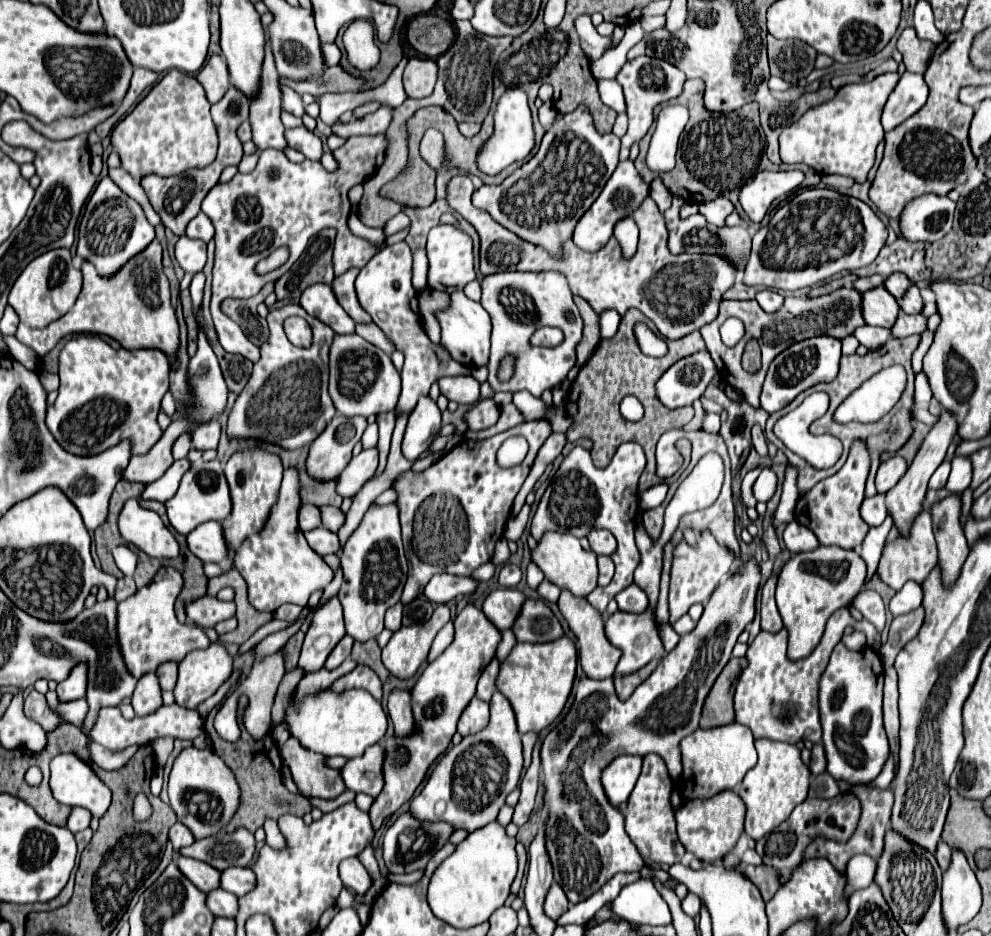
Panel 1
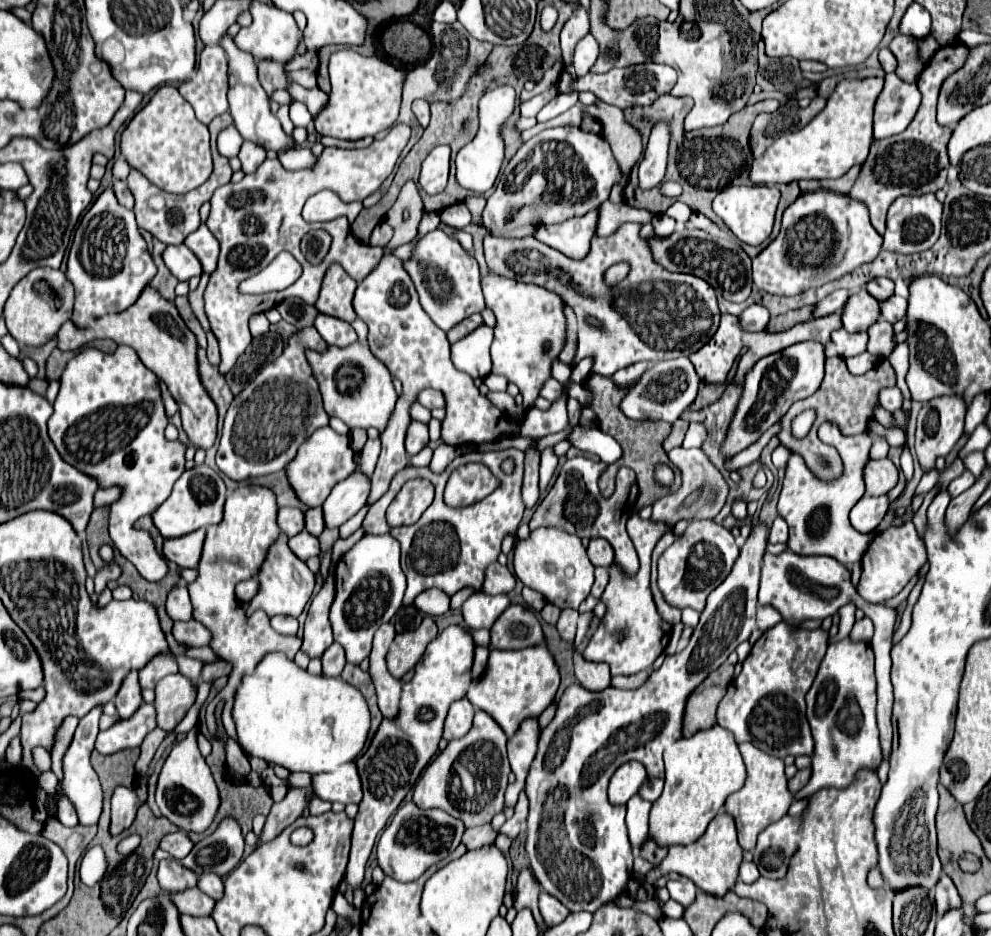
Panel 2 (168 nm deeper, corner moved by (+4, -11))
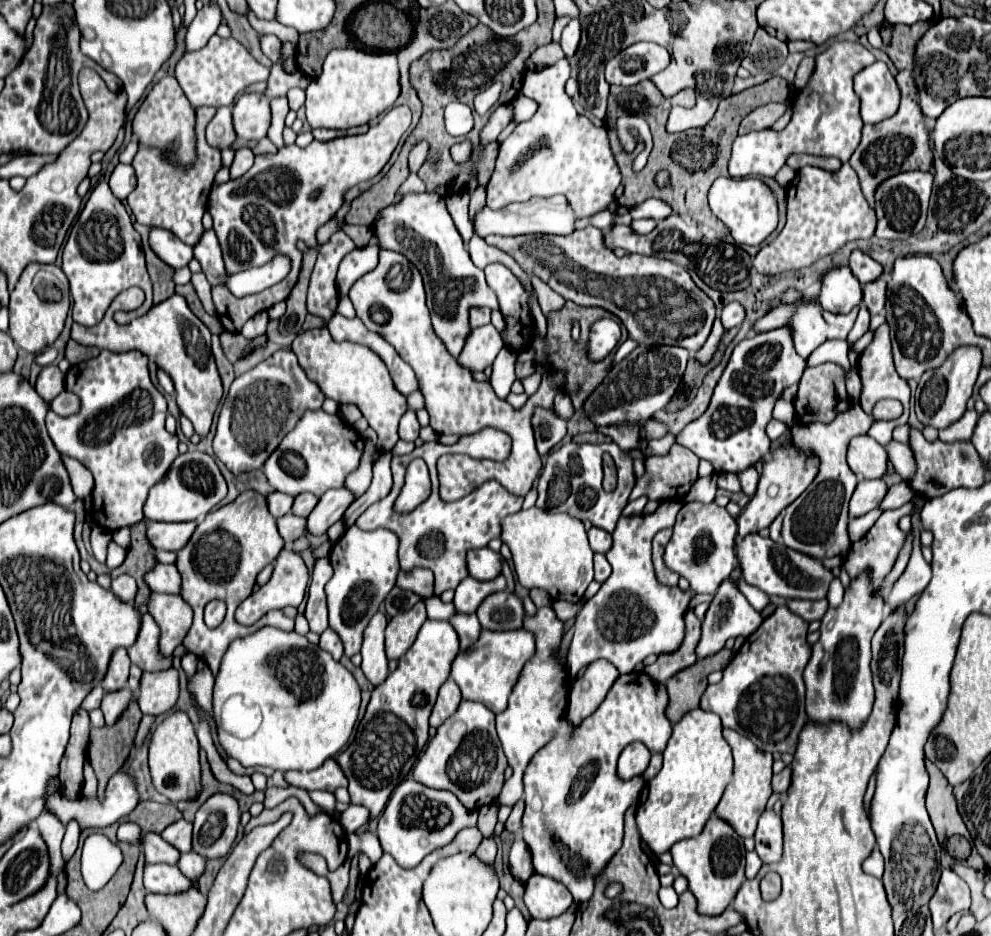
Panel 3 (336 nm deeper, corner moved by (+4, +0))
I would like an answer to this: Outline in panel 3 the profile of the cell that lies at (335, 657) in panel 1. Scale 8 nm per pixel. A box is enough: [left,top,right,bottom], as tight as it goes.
[319,628,343,660]

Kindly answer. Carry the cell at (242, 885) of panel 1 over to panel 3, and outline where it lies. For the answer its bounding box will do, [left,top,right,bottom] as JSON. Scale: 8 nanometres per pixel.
[179,852,207,880]

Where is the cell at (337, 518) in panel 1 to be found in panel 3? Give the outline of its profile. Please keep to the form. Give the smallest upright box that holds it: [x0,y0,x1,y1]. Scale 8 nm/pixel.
[293,494,317,518]

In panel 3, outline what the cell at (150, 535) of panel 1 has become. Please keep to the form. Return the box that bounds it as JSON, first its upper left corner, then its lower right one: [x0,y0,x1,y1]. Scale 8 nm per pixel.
[47,350,179,530]

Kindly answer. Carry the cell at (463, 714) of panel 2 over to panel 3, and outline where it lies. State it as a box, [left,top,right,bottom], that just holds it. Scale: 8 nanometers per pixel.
[429,678,461,728]

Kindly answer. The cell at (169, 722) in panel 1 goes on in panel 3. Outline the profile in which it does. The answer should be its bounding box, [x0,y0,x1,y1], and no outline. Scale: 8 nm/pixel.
[101,688,133,726]

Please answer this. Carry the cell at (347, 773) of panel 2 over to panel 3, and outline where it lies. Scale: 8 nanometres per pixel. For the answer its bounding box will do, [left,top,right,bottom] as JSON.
[285,758,347,792]

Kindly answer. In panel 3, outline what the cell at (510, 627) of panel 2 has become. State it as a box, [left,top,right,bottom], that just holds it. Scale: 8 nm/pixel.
[477,592,523,630]

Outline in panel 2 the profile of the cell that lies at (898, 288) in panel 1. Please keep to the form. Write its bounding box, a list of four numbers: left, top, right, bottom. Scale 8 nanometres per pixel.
[867,277,893,301]

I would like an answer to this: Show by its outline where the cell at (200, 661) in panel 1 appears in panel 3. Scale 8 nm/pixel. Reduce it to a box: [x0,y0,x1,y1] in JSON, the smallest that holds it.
[139,668,179,714]

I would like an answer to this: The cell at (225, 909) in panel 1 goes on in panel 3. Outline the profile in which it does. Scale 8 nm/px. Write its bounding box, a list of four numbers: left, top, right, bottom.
[143,864,195,894]

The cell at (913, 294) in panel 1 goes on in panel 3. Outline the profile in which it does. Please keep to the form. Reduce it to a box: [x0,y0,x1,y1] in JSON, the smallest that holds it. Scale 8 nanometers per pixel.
[863,278,887,314]

